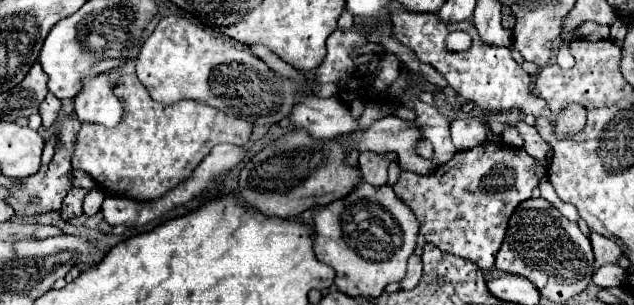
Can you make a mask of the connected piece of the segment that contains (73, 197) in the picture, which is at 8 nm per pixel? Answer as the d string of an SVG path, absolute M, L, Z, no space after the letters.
M71 188L71 192L65 196L65 202L61 206L61 216L67 220L67 218L73 218L73 216L79 216L83 212L81 204L83 204L83 198L85 198L87 190L83 188Z

